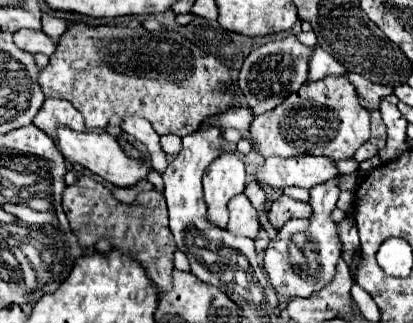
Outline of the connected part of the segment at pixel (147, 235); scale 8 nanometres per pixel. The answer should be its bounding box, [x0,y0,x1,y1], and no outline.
[63,176,177,292]

